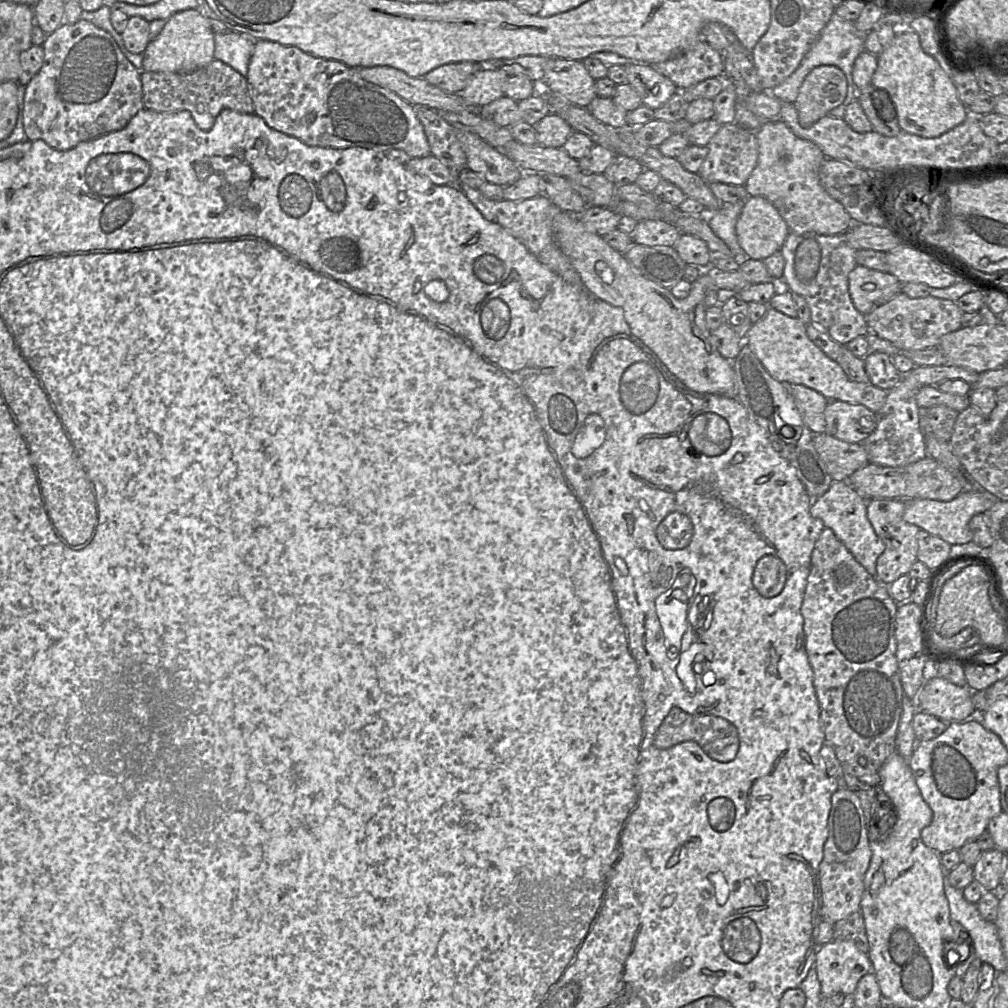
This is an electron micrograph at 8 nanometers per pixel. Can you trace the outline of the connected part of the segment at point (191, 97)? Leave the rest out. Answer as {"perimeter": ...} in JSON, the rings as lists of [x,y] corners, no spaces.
{"perimeter":[[[214,59],[190,73],[141,71],[144,108],[156,112],[189,111],[196,125],[210,130],[224,109],[253,114],[254,104],[246,78],[230,65]]]}

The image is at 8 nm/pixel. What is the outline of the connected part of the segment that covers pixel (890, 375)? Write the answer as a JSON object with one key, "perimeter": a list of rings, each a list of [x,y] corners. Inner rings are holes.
{"perimeter":[[[871,350],[863,360],[866,374],[874,386],[890,390],[901,380],[902,374],[893,364],[891,356]]]}

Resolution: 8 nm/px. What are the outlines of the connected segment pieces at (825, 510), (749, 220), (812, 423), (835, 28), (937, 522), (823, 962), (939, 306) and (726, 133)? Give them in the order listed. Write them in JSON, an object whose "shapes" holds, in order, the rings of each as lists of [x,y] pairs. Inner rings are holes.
{"shapes":[[[[833,481],[822,496],[813,498],[810,514],[820,519],[826,528],[831,529],[867,572],[876,577],[876,562],[884,552],[885,544],[867,517],[867,501],[858,495],[847,481]]],[[[761,196],[746,200],[736,223],[736,235],[746,257],[764,260],[780,251],[790,230],[776,207]]],[[[787,385],[794,398],[803,422],[813,434],[823,434],[826,431],[824,411],[829,402],[821,393],[807,386]]],[[[834,13],[794,73],[770,91],[772,96],[781,102],[794,103],[797,99],[799,88],[802,85],[805,77],[815,67],[821,65],[833,65],[838,67],[846,77],[847,94],[843,103],[840,106],[832,109],[827,115],[835,118],[843,118],[847,106],[852,101],[857,100],[859,89],[853,83],[852,69],[858,55],[865,51],[864,43],[868,34],[868,32],[859,31],[854,26],[854,22],[855,21],[843,20]]],[[[983,490],[978,492],[962,491],[950,501],[939,501],[932,499],[900,499],[905,501],[903,519],[918,526],[950,545],[966,544],[972,541],[972,532],[969,529],[971,518],[988,511],[999,499],[992,493]]],[[[831,940],[819,946],[814,968],[821,987],[821,997],[842,993],[850,998],[858,981],[872,972],[867,953],[860,951],[850,940]]],[[[903,292],[866,315],[869,332],[890,341],[901,350],[921,350],[939,346],[941,338],[962,327],[963,312],[956,302],[932,296],[910,298]]],[[[736,123],[721,125],[707,145],[709,152],[700,167],[699,175],[708,183],[745,185],[757,165],[758,149],[755,131],[738,126]]]]}

